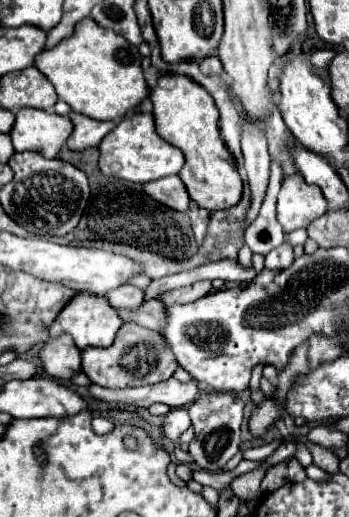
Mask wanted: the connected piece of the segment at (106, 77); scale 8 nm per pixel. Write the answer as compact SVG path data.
M91 16L77 24L71 38L61 40L53 50L41 52L35 58L35 66L55 84L57 96L65 100L73 112L95 120L121 120L149 96L137 46L97 26Z

